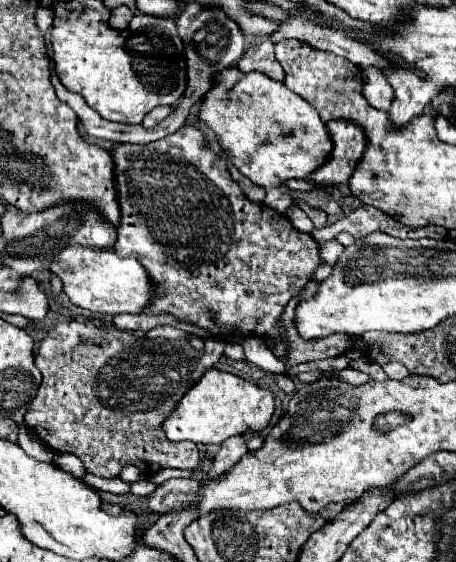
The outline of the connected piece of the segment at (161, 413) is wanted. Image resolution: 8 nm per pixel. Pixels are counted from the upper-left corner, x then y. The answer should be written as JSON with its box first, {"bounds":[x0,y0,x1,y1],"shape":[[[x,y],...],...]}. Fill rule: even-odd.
{"bounds":[25,322,225,476],"shape":[[[61,322],[47,332],[37,350],[35,366],[41,370],[43,382],[25,414],[25,424],[35,430],[55,454],[75,454],[83,462],[85,470],[97,476],[119,476],[123,458],[131,456],[135,456],[131,458],[131,464],[143,474],[155,474],[161,468],[195,470],[201,462],[197,446],[193,442],[169,442],[161,430],[161,422],[171,414],[179,398],[183,398],[183,394],[203,376],[203,372],[219,362],[223,348],[225,342],[215,342],[215,338],[207,338],[205,350],[199,352],[183,340],[137,338],[131,332],[103,330],[91,322]],[[119,398],[127,402],[119,406]]]}

